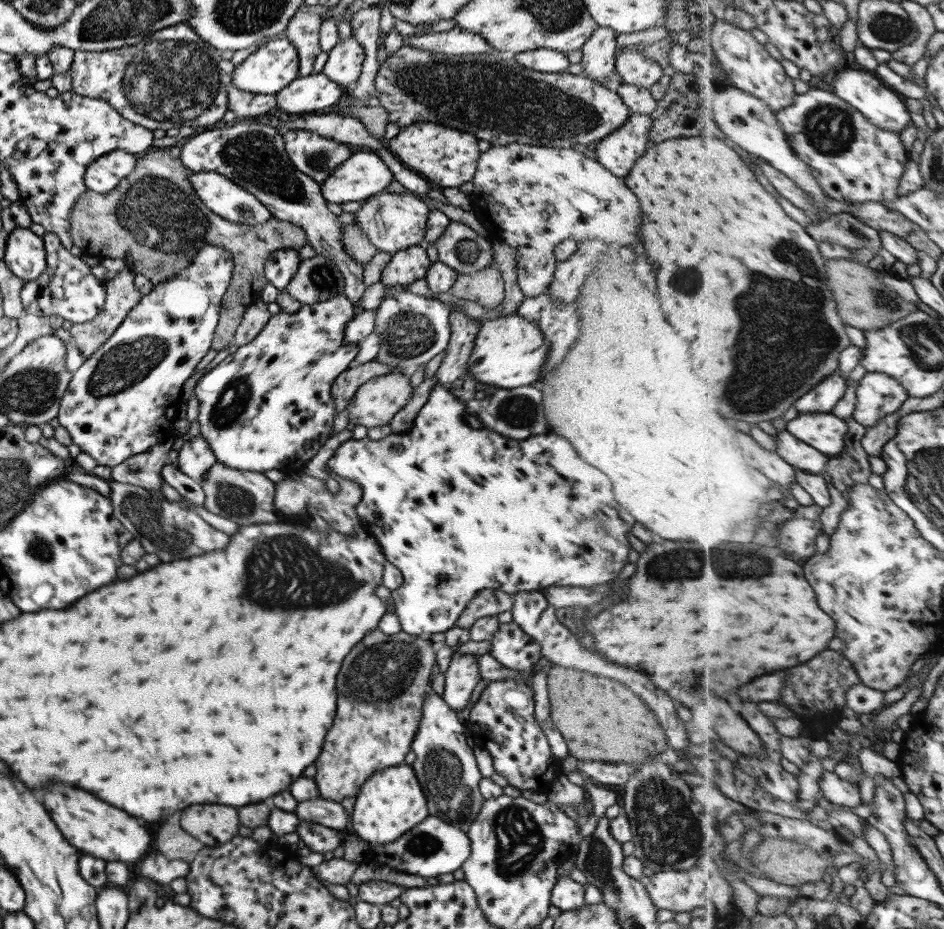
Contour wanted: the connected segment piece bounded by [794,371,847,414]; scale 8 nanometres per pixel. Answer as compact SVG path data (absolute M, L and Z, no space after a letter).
M840 371L835 372L834 375L827 376L823 384L813 389L811 394L806 394L797 400L795 408L799 414L808 414L808 413L832 413L838 403L844 398L847 392L847 380L841 376Z

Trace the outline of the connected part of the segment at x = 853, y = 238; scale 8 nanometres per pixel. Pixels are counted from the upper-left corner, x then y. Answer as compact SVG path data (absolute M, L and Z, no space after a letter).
M849 212L829 215L819 224L805 226L805 230L817 241L827 241L851 249L883 250L881 231L861 222L861 219Z

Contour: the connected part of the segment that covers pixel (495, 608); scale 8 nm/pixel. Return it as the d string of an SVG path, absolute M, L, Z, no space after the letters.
M481 589L471 597L463 611L459 613L455 626L469 628L478 618L498 618L501 614L510 612L511 607L513 607L511 595L499 590Z

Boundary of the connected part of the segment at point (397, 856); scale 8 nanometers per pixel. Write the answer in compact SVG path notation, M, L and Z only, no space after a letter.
M427 816L421 822L411 827L399 840L375 846L367 844L363 862L370 865L388 865L389 868L404 872L408 875L417 875L423 879L436 880L442 874L452 874L461 868L461 864L469 856L469 837L451 824L443 823L439 818Z

